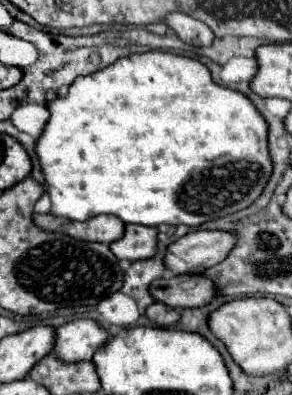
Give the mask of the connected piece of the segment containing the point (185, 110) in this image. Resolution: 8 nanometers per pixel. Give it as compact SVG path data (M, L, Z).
M162 50L130 54L130 56L118 58L114 64L110 64L94 74L78 76L70 84L66 96L58 96L56 100L48 102L46 106L48 106L50 118L46 120L46 126L36 142L36 156L40 160L48 196L52 200L50 214L54 214L54 216L62 216L68 220L88 220L98 214L112 214L112 216L118 216L126 224L200 226L208 220L228 216L232 212L238 212L238 210L244 210L246 206L250 206L262 194L262 190L270 178L270 172L272 172L272 162L268 156L268 142L266 142L268 126L266 126L264 118L260 116L260 112L254 108L254 104L244 94L218 86L212 80L210 70L194 58L186 58L186 56L178 56L178 54L170 54L170 52L162 52Z

